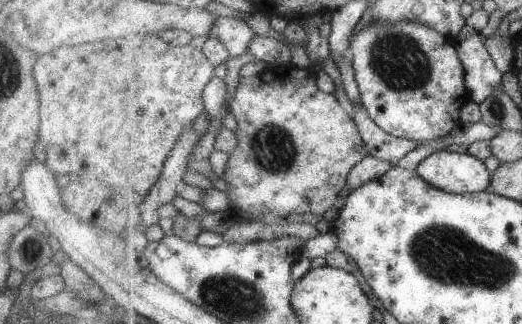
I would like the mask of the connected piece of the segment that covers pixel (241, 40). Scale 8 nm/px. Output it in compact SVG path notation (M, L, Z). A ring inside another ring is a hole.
M222 16L219 21L216 21L216 25L212 25L212 31L207 37L222 41L230 51L231 57L240 57L250 49L257 35L246 21L238 17Z

